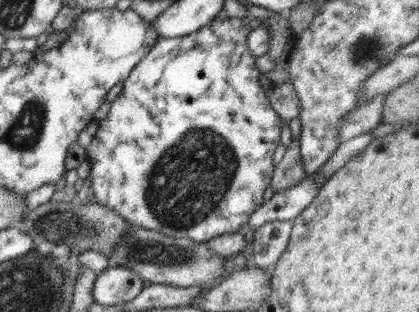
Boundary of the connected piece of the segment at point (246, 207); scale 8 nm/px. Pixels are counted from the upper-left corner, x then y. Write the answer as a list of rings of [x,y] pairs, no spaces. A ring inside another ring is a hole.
[[[228,16],[219,20],[214,18],[210,23],[180,38],[159,37],[156,45],[132,68],[130,75],[122,82],[122,90],[111,102],[110,112],[104,120],[100,120],[98,130],[87,148],[88,161],[92,173],[92,191],[94,201],[104,207],[118,212],[123,220],[133,226],[159,231],[174,238],[190,238],[197,242],[208,242],[210,239],[226,233],[244,232],[250,215],[266,201],[269,194],[269,183],[274,171],[272,155],[281,144],[281,120],[278,113],[270,105],[267,95],[260,83],[260,70],[256,68],[256,58],[247,46],[247,21],[239,17]]]

